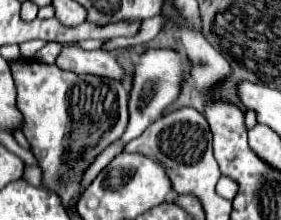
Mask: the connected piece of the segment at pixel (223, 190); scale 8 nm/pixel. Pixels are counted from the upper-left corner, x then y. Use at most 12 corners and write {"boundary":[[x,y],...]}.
{"boundary":[[221,176],[215,190],[221,198],[233,200],[237,184]]}

